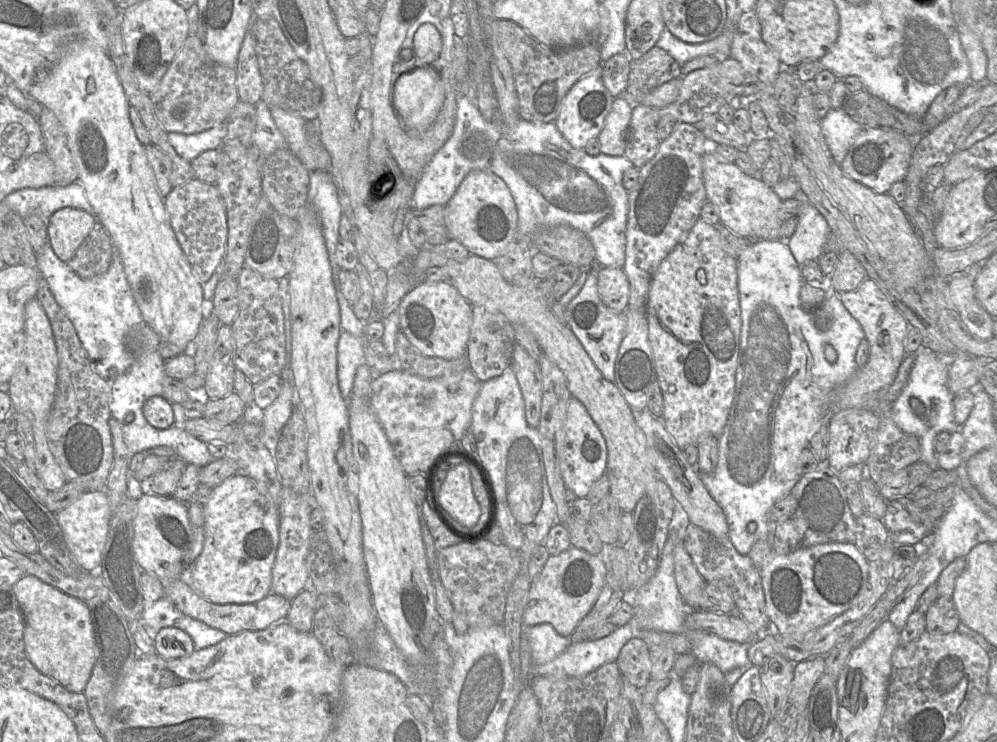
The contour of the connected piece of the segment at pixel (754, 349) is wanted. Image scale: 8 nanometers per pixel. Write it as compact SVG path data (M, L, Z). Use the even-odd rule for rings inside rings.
M760 240L749 241L749 246L738 256L738 292L739 304L741 310L741 332L740 332L740 347L735 376L735 393L727 422L721 435L717 438L718 441L718 462L714 471L710 474L699 473L700 479L711 497L722 508L728 523L728 537L738 553L748 555L752 546L761 539L768 538L773 530L773 525L769 519L769 511L773 504L790 493L794 485L800 479L800 455L804 448L809 447L809 442L813 434L819 429L822 424L827 424L830 416L836 412L830 408L830 397L840 386L845 384L857 371L858 367L855 362L856 351L865 338L865 333L859 322L847 311L844 307L839 295L827 289L827 297L821 306L824 314L830 317L830 327L825 331L820 331L816 328L813 322L812 312L803 309L800 301L800 289L804 281L801 275L801 265L797 263L792 252L790 251L787 241L778 240ZM830 344L837 353L837 359L834 363L829 363L824 358L823 347ZM749 522L754 522L757 525L756 531L751 534L747 531Z

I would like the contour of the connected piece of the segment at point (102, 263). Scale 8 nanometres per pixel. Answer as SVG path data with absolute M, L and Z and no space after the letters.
M97 221L67 265L78 276L89 279L105 273L116 252L105 227Z

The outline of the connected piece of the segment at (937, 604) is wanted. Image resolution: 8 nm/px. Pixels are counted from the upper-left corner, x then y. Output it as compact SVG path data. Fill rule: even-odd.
M937 597L926 614L926 631L936 635L954 632L960 623L952 597Z

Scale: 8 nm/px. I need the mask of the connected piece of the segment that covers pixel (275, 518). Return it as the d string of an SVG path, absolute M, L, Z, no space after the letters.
M235 474L215 486L203 505L204 544L192 565L188 584L200 596L215 604L247 604L271 593L272 568L279 546L279 513L267 490L249 476Z

